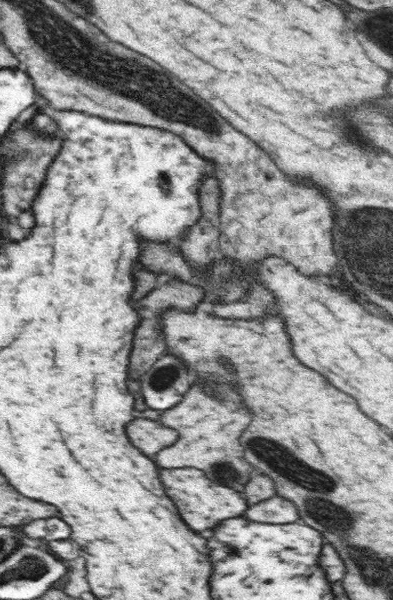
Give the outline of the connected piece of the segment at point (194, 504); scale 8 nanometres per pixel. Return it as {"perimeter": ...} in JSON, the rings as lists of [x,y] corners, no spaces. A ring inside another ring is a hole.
{"perimeter":[[[194,467],[160,469],[160,479],[164,483],[166,495],[176,503],[182,519],[188,523],[190,529],[196,529],[196,531],[212,529],[216,523],[224,519],[232,519],[246,511],[246,501],[240,497],[238,491],[224,485],[216,485],[204,475],[204,471],[198,471]]]}

